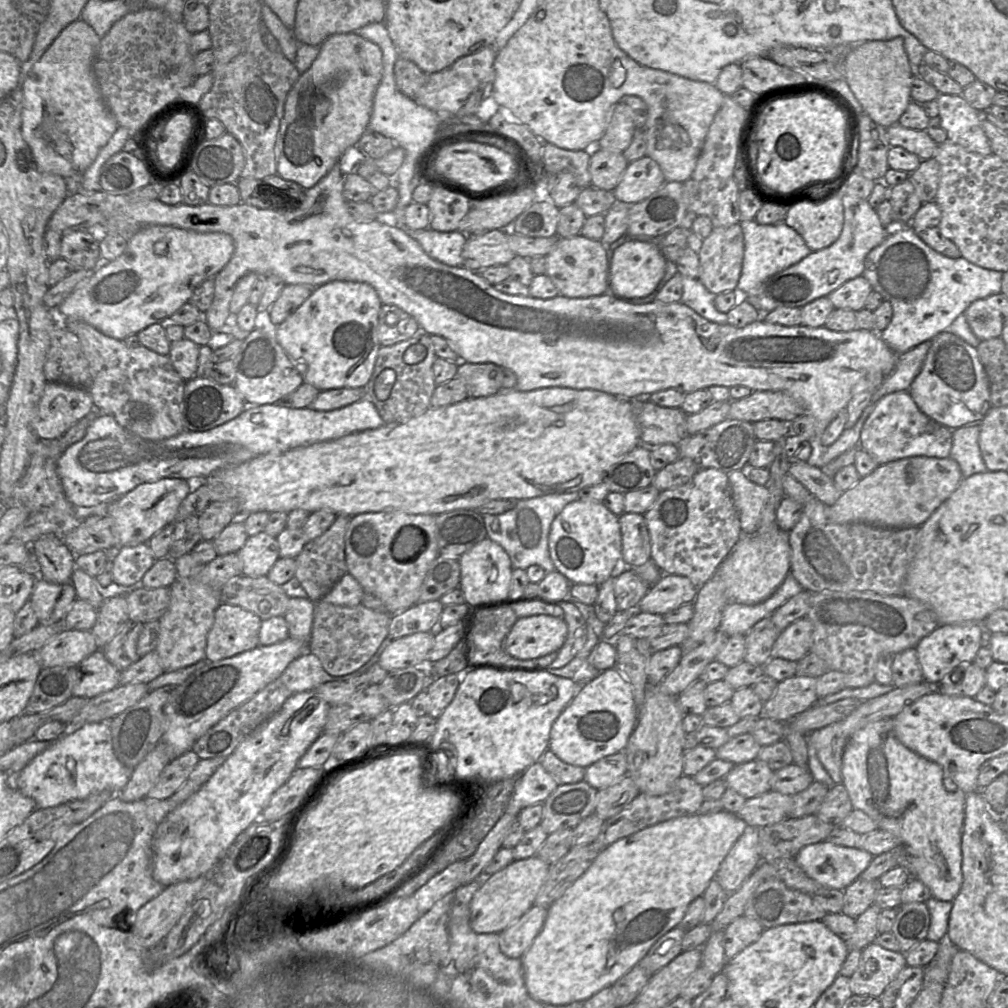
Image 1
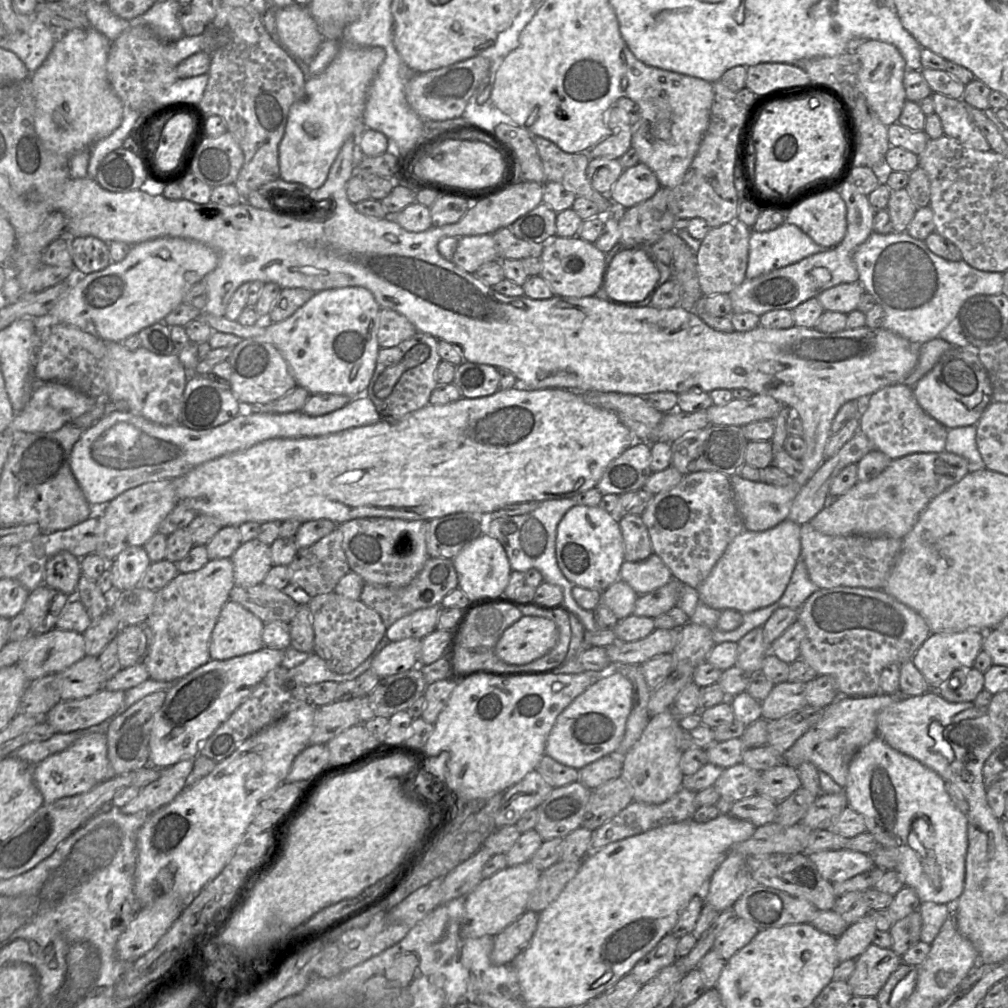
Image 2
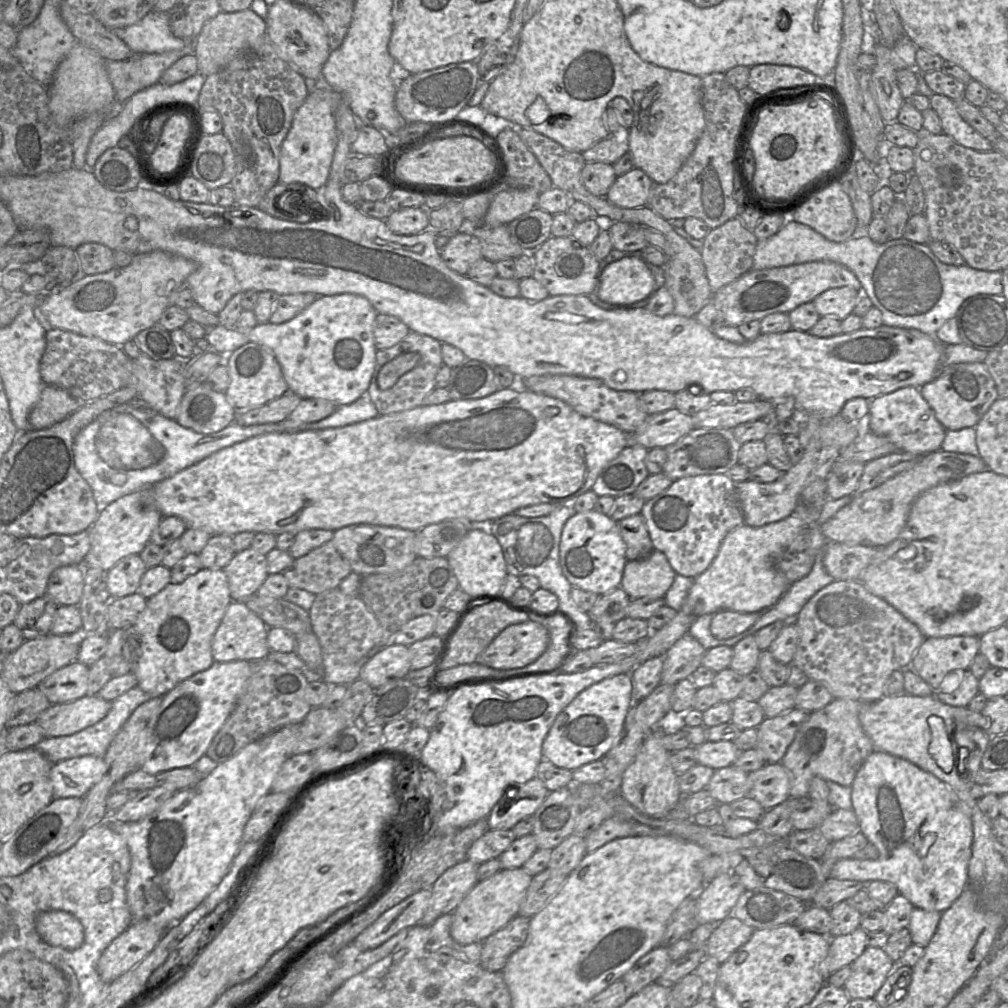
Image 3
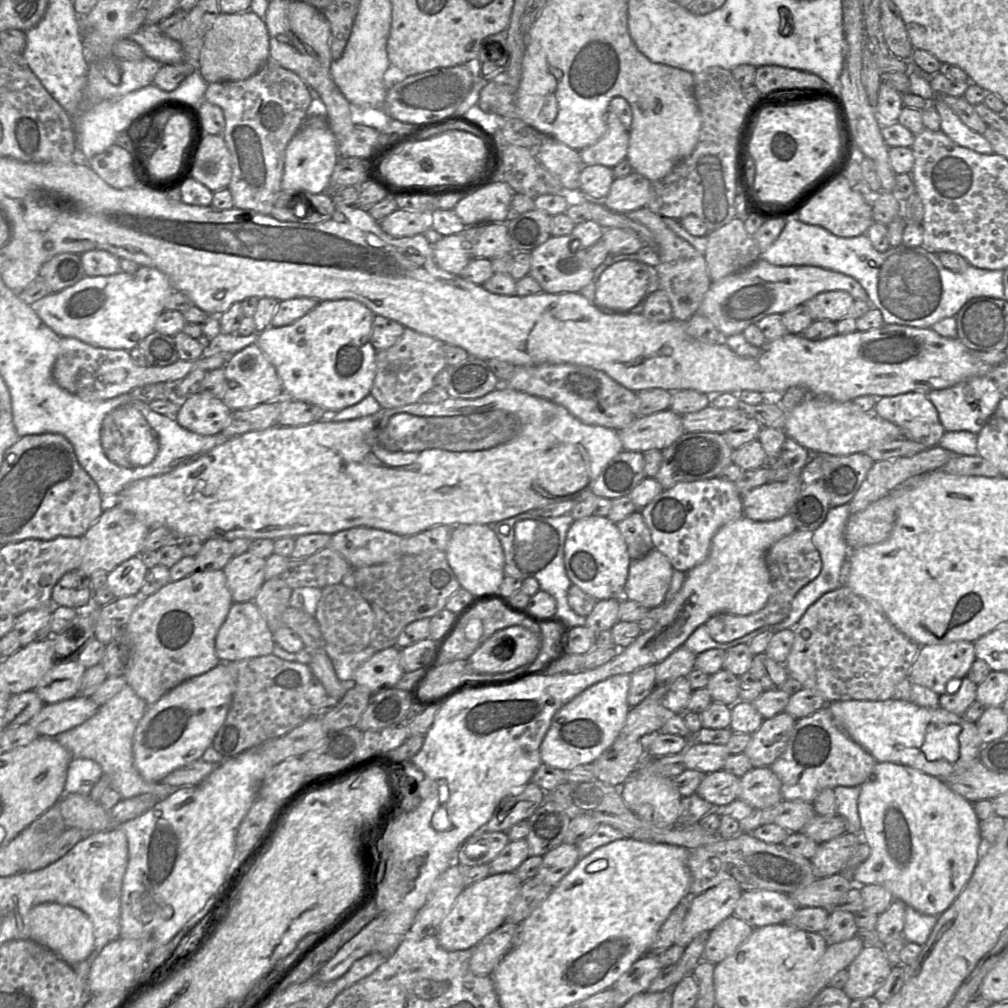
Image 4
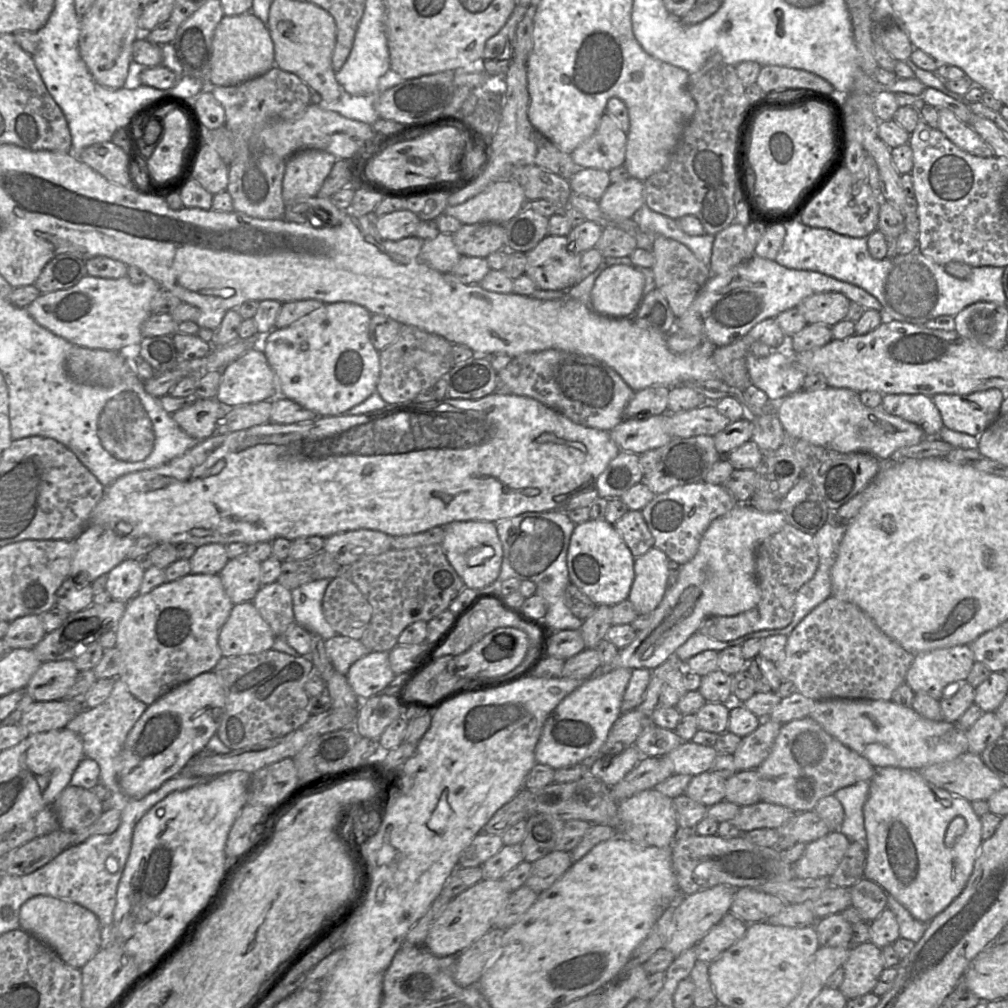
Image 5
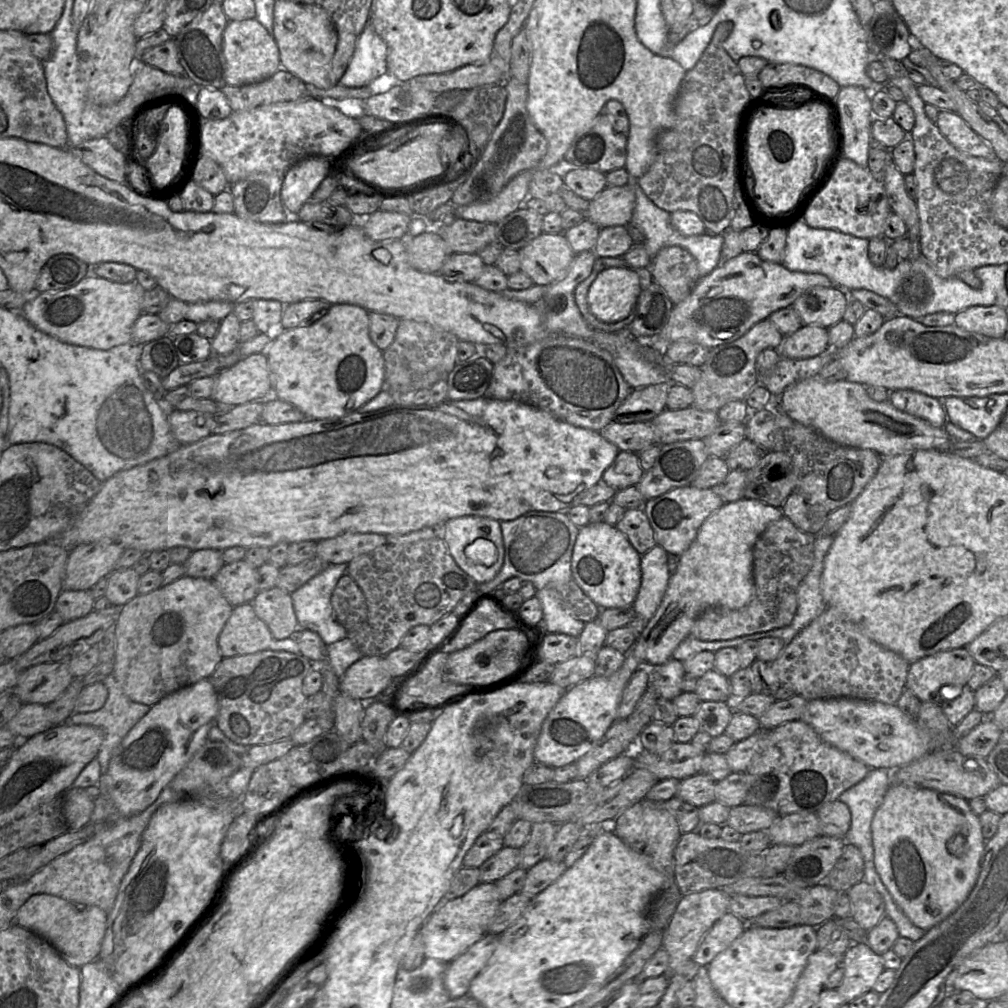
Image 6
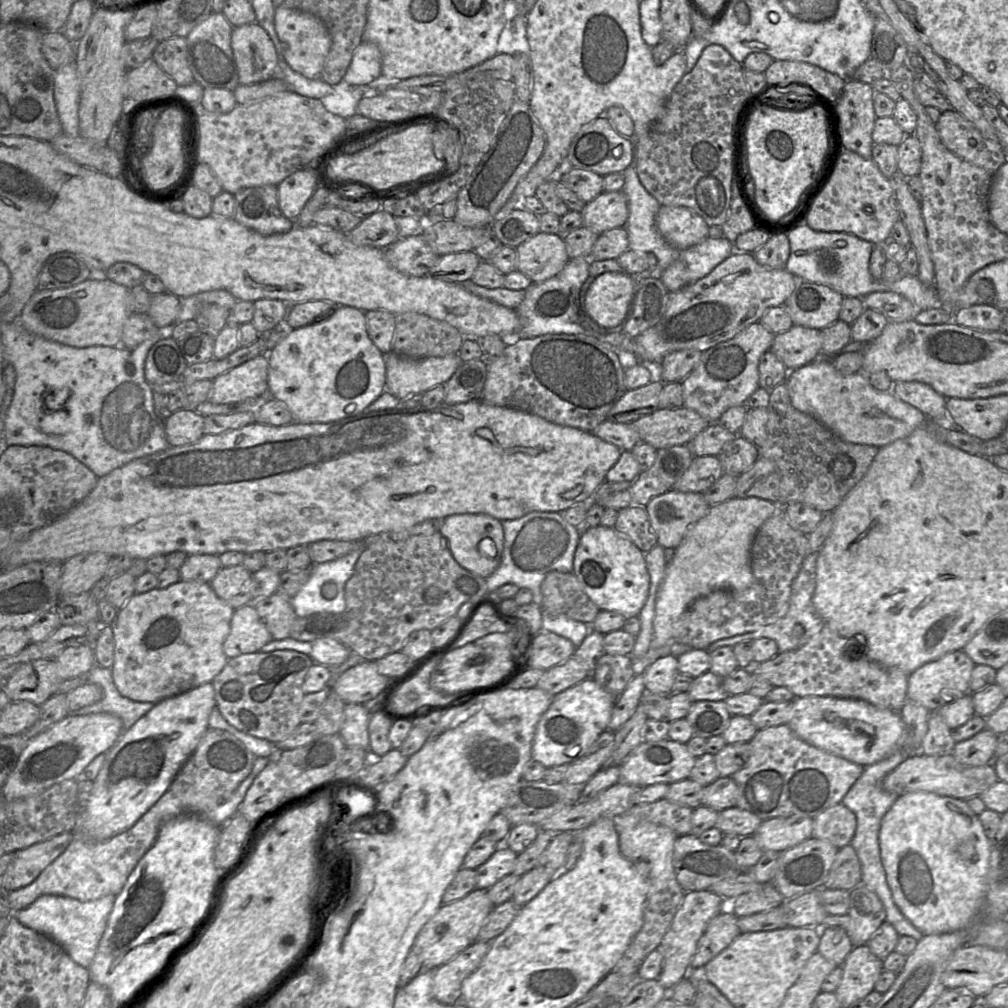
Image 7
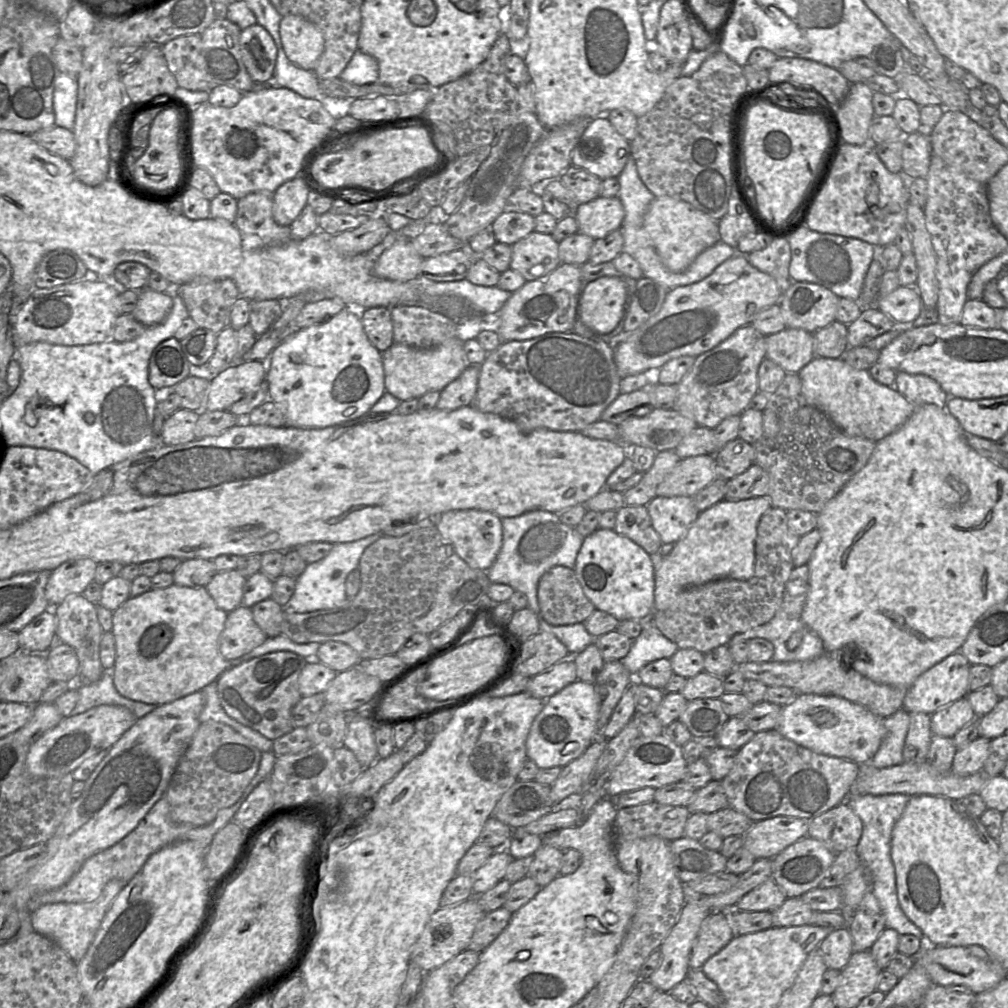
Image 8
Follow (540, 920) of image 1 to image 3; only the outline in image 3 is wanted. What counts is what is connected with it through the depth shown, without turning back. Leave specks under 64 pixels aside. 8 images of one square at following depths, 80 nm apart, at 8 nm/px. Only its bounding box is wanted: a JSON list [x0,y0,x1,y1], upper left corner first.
[481,916,530,971]

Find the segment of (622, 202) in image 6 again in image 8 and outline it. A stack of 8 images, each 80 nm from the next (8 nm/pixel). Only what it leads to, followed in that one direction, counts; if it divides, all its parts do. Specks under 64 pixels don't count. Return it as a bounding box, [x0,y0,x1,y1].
[573,196,624,240]

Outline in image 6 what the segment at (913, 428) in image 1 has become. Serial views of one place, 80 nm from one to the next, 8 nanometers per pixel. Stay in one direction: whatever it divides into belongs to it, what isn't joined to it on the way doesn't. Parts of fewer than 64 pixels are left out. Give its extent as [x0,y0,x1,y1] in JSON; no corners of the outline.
[888,390,947,428]

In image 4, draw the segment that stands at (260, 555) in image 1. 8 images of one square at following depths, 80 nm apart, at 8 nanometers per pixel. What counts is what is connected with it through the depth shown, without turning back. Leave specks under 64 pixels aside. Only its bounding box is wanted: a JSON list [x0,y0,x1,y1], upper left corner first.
[222,551,266,603]

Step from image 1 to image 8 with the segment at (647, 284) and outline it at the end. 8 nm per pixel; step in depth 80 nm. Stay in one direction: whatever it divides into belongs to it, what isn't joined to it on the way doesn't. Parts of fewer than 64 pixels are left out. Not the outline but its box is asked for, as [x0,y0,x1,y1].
[578,276,626,334]

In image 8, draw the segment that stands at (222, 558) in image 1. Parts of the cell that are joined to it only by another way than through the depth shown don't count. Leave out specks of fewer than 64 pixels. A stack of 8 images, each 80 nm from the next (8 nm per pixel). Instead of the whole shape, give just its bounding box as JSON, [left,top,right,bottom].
[112,584,229,707]

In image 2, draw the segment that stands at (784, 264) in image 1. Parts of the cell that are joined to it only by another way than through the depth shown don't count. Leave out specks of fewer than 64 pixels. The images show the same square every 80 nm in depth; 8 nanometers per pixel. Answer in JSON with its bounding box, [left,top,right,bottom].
[745,222,828,279]

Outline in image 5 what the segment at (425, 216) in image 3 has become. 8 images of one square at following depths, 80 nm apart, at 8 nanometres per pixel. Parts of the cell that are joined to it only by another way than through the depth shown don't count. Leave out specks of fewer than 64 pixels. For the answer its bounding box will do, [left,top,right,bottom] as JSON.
[374,209,421,240]

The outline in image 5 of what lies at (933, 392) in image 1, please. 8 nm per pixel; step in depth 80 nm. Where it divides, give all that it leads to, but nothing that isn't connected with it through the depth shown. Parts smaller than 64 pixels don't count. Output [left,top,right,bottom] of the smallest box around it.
[931,388,1006,437]

